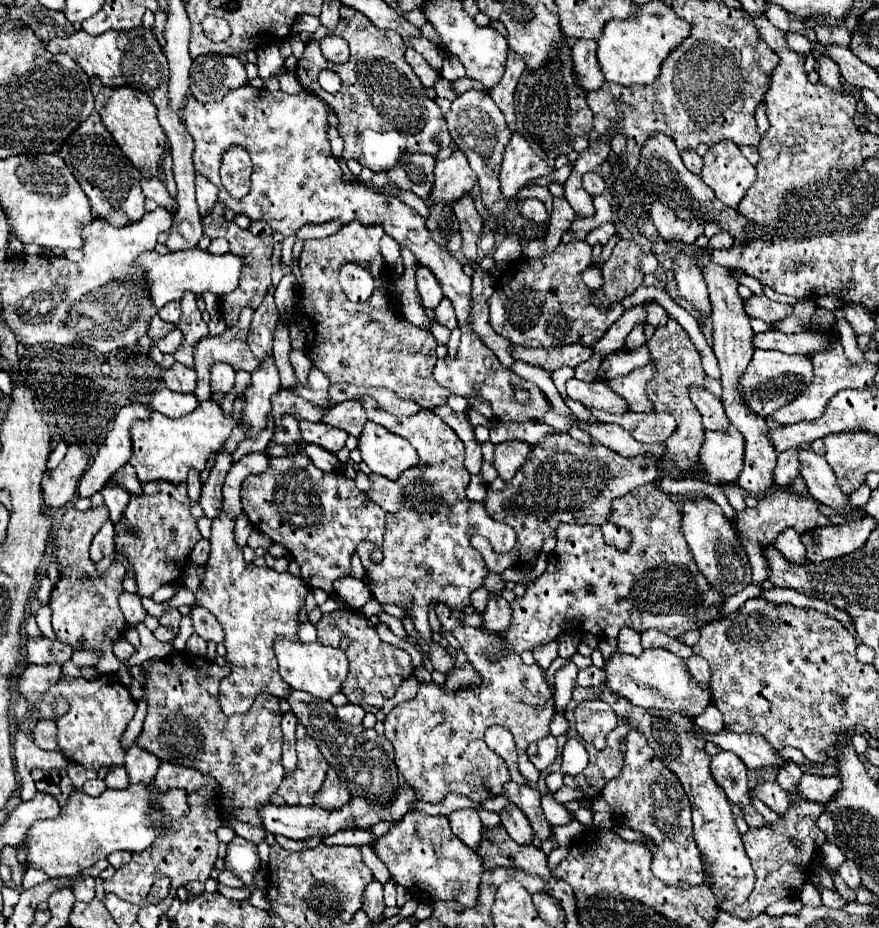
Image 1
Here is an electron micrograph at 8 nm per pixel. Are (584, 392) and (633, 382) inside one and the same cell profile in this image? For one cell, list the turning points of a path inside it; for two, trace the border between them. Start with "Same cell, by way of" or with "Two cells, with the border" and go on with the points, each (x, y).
Two cells, with the border (604, 380), (604, 383), (617, 396), (621, 397), (621, 400), (625, 400), (629, 412)

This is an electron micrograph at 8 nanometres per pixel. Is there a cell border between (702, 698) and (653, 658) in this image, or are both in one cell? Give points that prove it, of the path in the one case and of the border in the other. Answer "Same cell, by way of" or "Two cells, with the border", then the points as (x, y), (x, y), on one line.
Same cell, by way of (694, 693)

